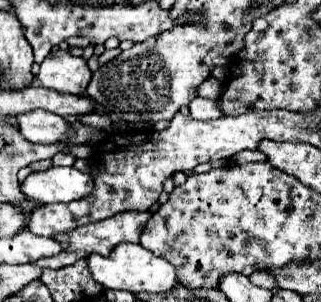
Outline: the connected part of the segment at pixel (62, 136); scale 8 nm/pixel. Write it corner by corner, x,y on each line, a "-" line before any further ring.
32,110
26,114
18,114
16,118
18,118
18,128
24,134
24,138
34,144
44,144
44,146
58,144
60,140
68,140
74,130
58,114
44,112
44,110

